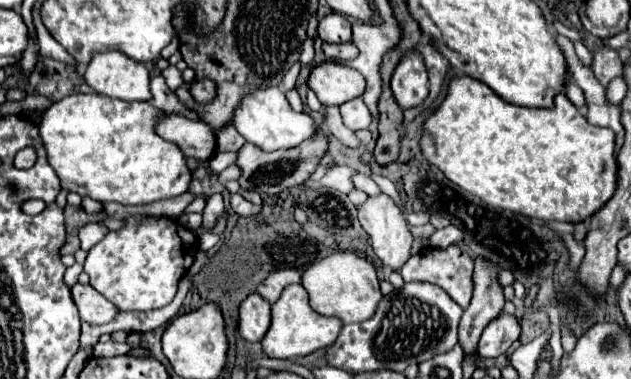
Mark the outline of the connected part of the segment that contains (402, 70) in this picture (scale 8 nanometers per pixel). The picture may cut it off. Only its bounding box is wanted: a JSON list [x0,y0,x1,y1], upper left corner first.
[392,52,428,110]

